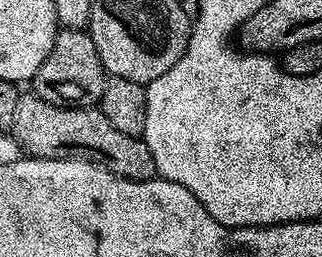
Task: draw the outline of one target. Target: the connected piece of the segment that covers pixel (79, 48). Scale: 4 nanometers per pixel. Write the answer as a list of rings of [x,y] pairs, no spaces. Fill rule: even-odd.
[[[60,30],[53,41],[53,49],[49,49],[49,57],[37,69],[33,80],[34,94],[45,101],[57,103],[65,107],[93,107],[103,98],[103,90],[108,81],[108,74],[103,70],[101,57],[97,53],[97,45],[93,45],[93,37],[86,30]]]

